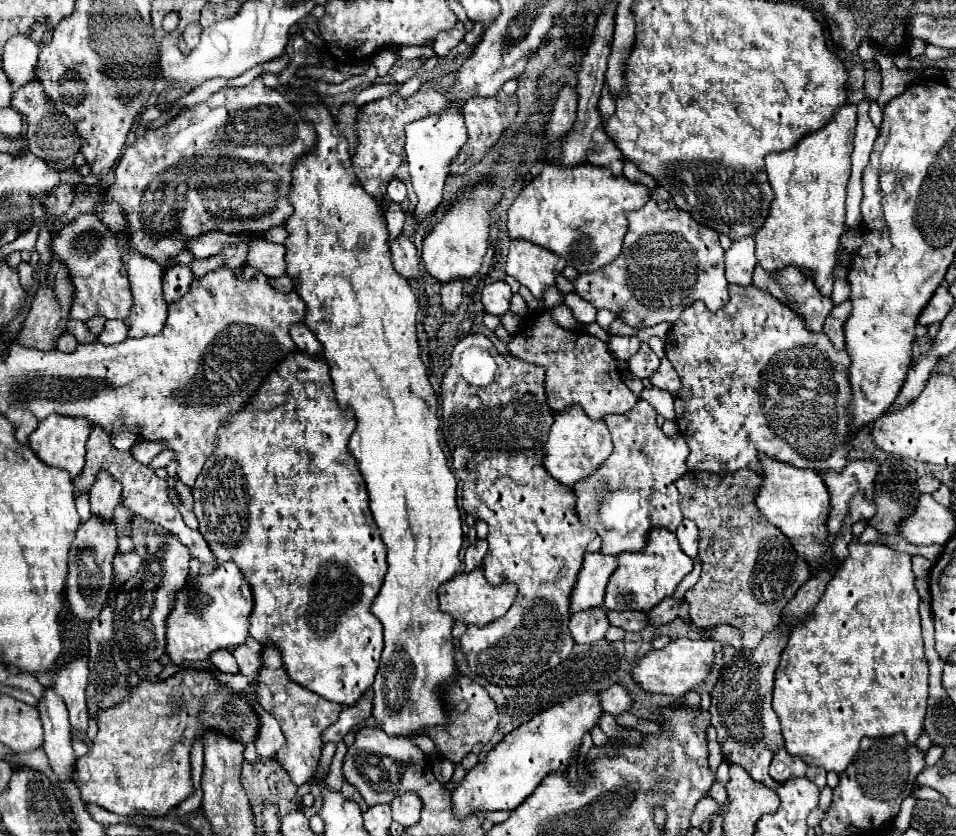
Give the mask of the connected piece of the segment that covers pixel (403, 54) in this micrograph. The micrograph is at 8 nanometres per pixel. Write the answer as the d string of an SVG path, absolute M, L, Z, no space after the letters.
M400 46L392 48L398 54L398 60L410 60L410 58L420 58L420 56L432 56L432 52L424 46Z

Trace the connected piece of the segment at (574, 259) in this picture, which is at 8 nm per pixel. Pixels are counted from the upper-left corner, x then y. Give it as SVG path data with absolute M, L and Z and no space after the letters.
M546 164L542 172L524 186L520 196L508 210L508 232L510 238L522 238L532 244L538 244L556 256L562 256L568 266L582 272L594 272L604 268L608 262L614 262L622 250L624 236L628 232L626 212L640 210L650 200L650 190L644 184L630 182L626 176L612 176L608 168L598 166L574 166L564 168L556 164Z

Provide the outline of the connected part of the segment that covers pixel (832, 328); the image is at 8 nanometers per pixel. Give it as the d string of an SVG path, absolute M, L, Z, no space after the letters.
M846 300L842 304L836 304L834 310L830 312L830 316L824 322L824 334L830 338L830 342L834 344L836 350L844 350L844 322L850 316L852 310L852 302Z

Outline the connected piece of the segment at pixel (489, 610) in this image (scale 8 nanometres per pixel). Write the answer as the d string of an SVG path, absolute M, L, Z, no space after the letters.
M476 568L470 574L456 574L452 580L444 582L438 588L438 602L440 602L440 610L450 614L456 622L486 626L486 624L498 620L500 616L504 616L508 612L516 594L518 594L516 584L504 582L500 586L490 586L484 578L484 572L480 568Z

